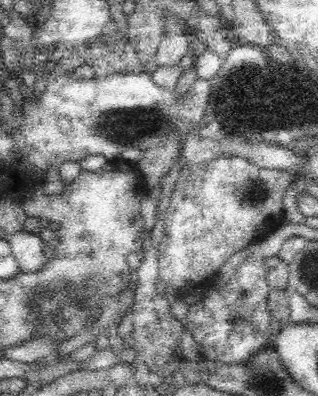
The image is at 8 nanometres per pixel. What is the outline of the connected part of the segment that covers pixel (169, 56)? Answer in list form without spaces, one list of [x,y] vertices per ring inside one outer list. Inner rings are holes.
[[[170,17],[154,59],[160,66],[179,65],[179,61],[191,47],[192,42],[183,31],[184,24],[177,17]]]

